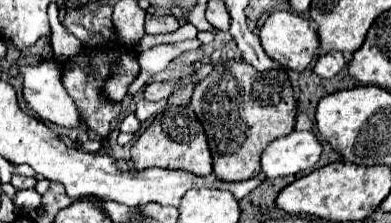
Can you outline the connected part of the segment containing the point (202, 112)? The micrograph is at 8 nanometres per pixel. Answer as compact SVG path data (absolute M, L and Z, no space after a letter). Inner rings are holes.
M235 61L235 63L217 63L215 69L195 87L191 107L201 121L207 139L209 149L213 157L213 173L221 181L245 181L249 177L257 177L261 173L261 153L263 149L293 131L295 125L295 91L289 81L289 77L283 71L267 71L261 75L259 71L253 71L253 67L247 67L247 63Z

